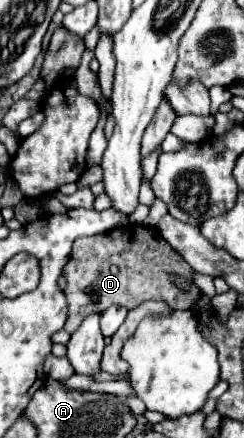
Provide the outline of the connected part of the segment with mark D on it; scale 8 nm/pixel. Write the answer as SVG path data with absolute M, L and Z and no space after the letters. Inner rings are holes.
M140 223L120 225L106 233L82 237L74 241L72 259L64 267L68 299L68 321L66 331L74 333L84 317L90 313L102 313L110 305L136 309L142 301L166 301L172 309L192 309L202 291L192 281L194 269L186 265L184 257L174 251L156 227L144 227ZM172 273L190 281L188 289L180 289L172 281Z

